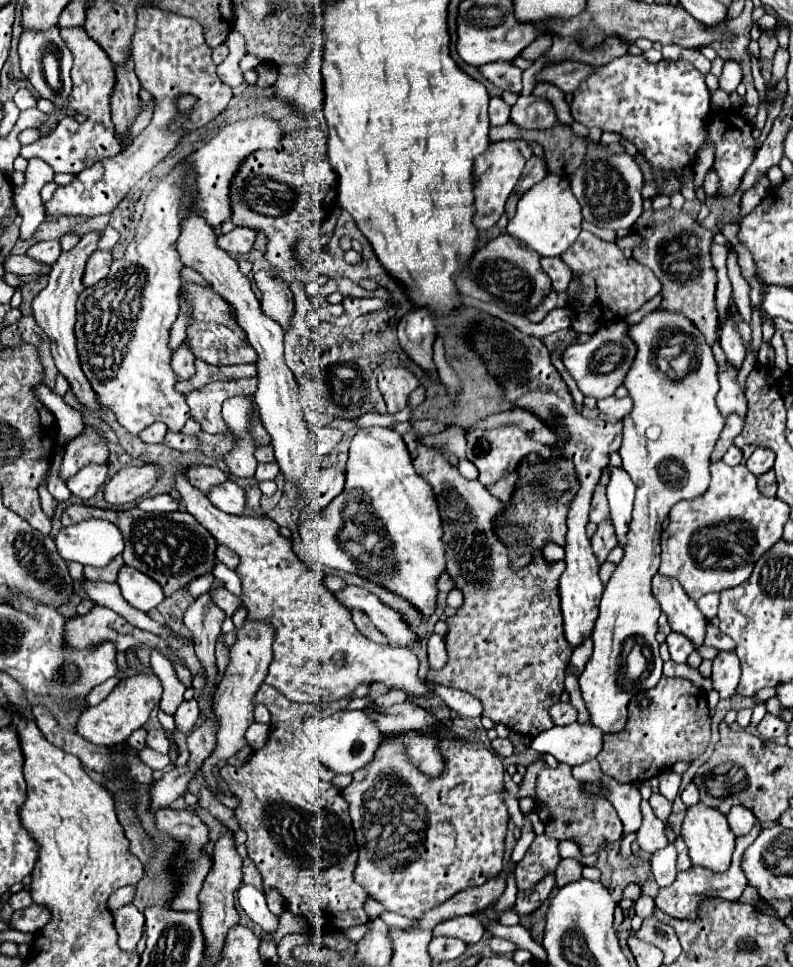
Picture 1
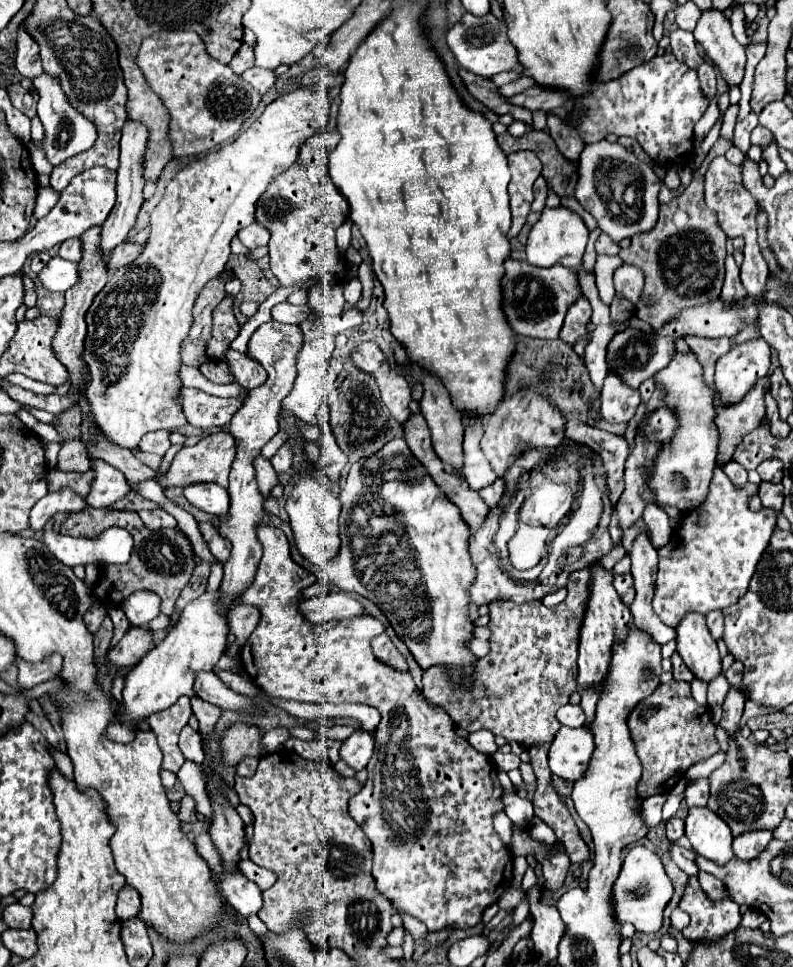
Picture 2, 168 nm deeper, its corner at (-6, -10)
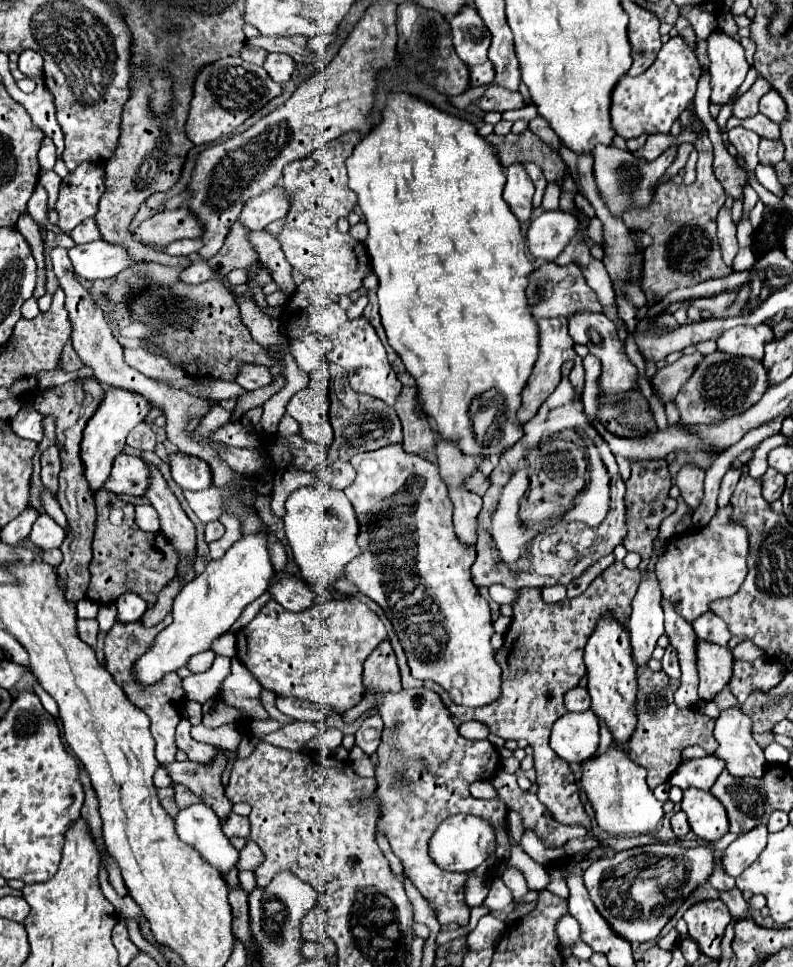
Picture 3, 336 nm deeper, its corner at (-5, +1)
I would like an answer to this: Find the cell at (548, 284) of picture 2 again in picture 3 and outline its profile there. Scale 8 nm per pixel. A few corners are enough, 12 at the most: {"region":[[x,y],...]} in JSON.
{"region":[[546,262],[526,296],[534,318],[602,312],[580,268]]}

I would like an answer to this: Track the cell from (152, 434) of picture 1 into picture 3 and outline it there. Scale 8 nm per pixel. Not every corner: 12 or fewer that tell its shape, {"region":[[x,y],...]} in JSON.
{"region":[[146,424],[128,434],[128,444],[138,450],[154,450],[156,434]]}

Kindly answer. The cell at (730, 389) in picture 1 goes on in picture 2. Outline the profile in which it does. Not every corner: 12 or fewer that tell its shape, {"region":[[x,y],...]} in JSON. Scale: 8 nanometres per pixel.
{"region":[[759,337],[717,363],[723,407],[739,405],[769,373],[771,347]]}

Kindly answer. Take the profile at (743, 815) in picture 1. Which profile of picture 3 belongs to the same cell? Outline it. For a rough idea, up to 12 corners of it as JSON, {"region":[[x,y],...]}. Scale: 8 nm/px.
{"region":[[766,826],[740,834],[724,850],[724,872],[734,878],[766,846]]}

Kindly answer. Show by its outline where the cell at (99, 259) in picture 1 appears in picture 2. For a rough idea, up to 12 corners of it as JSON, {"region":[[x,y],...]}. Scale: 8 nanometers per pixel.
{"region":[[121,243],[113,249],[107,269],[117,271],[137,259],[143,245]]}

